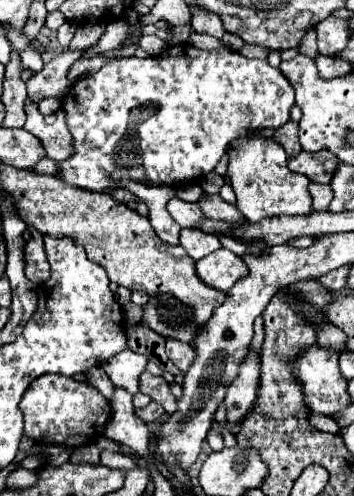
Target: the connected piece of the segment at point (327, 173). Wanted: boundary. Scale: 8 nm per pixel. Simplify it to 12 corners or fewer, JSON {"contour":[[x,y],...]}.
{"contour":[[301,151],[289,169],[313,183],[329,183],[337,165],[329,151]]}

